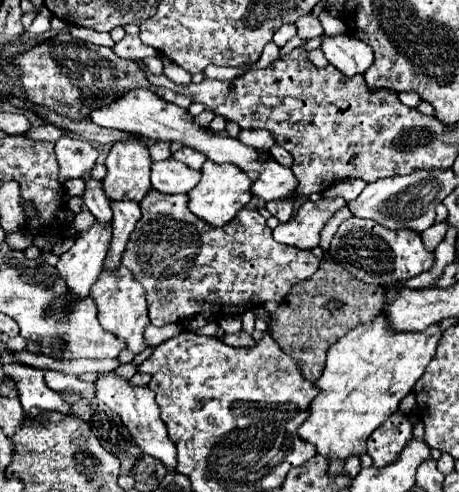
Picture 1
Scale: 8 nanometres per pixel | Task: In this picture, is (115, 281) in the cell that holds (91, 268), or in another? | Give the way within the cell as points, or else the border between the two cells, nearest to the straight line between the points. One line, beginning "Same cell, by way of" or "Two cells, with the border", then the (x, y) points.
Two cells, with the border (90, 295), (91, 286), (97, 281), (97, 278), (99, 278), (99, 274), (101, 274), (101, 270), (104, 267)

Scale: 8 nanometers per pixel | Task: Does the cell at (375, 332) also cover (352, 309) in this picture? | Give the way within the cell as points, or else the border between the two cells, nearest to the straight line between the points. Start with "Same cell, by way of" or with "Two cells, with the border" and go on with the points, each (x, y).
Two cells, with the border (316, 383), (321, 374), (323, 374), (328, 349), (337, 340), (346, 336), (347, 332), (350, 332), (355, 326), (366, 324)

